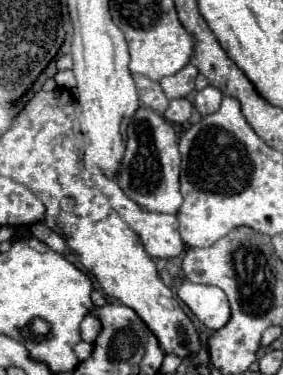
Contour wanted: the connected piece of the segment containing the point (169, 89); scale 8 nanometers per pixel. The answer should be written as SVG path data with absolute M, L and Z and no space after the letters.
M188 64L184 66L180 72L172 74L172 76L166 76L160 80L160 86L164 90L164 94L174 100L174 98L184 98L186 94L190 94L194 90L194 78L196 78L198 70L196 66Z

